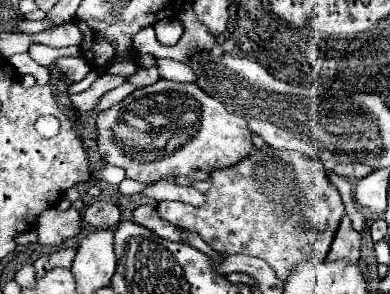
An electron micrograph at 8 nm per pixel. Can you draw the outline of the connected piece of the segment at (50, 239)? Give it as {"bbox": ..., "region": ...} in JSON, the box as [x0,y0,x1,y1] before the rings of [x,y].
{"bbox":[34,207,80,245],"region":[[[50,207],[38,215],[34,229],[38,233],[40,245],[58,245],[80,231],[80,215],[74,207],[66,211]]]}

